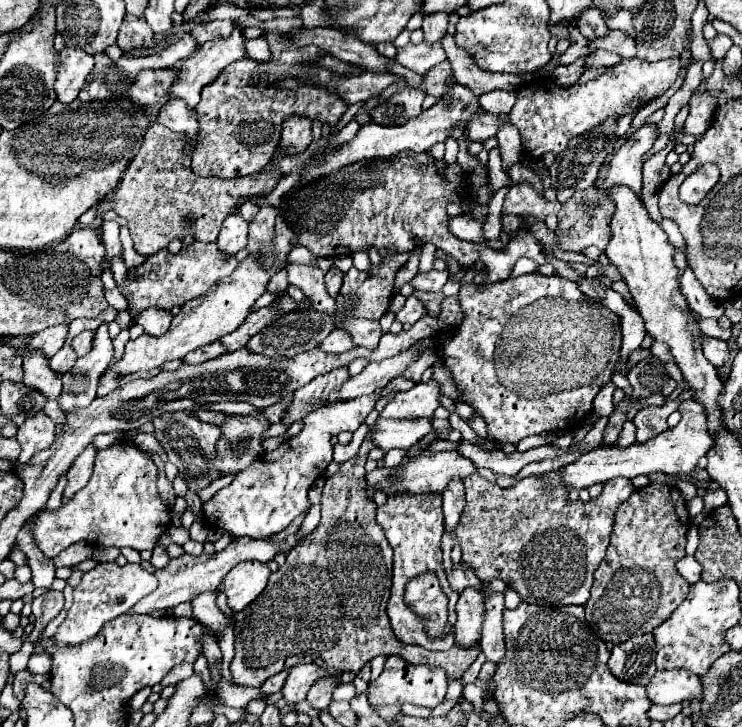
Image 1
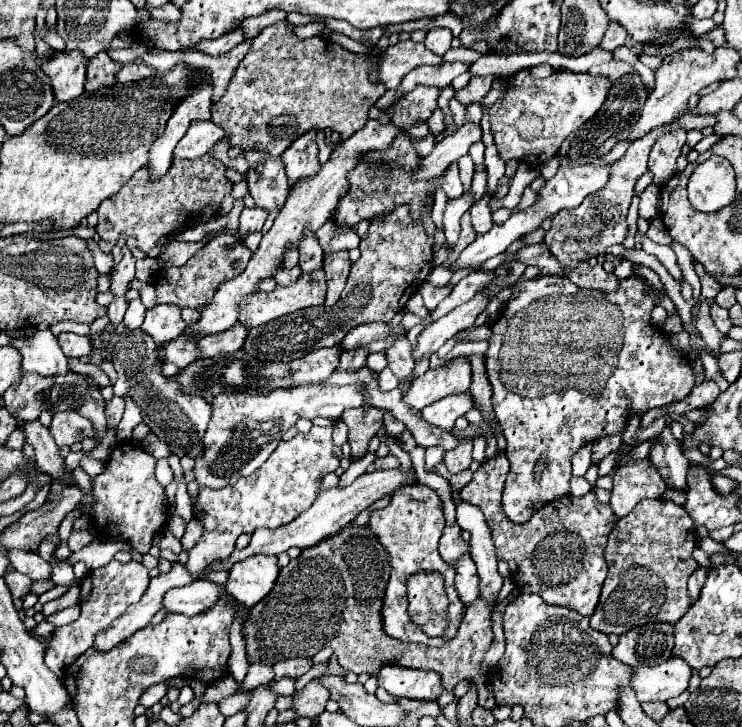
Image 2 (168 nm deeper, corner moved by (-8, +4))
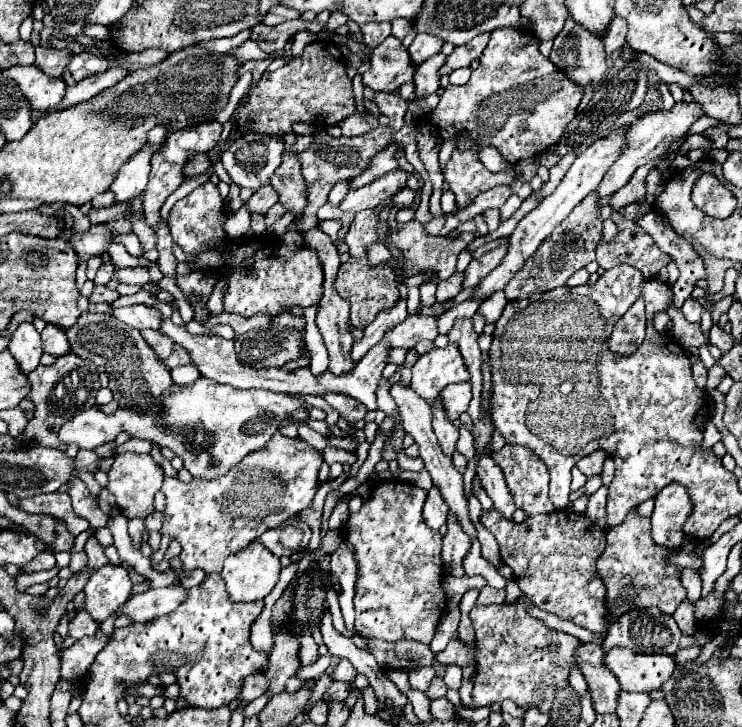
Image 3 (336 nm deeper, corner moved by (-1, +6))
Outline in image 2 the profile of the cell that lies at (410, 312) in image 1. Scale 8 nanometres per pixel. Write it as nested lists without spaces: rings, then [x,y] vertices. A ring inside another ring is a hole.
[[[423,283],[419,287],[419,293],[423,295],[423,303],[429,311],[433,311],[449,293],[451,293],[451,285],[445,285],[445,287],[435,287],[435,285],[429,285],[429,283]]]

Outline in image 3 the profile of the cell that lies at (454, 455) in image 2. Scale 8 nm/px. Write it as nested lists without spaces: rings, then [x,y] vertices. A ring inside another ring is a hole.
[[[438,401],[432,403],[432,425],[434,425],[434,433],[438,437],[438,443],[444,451],[446,457],[452,457],[454,455],[454,449],[456,449],[456,441],[458,441],[458,429],[446,419],[442,407]]]

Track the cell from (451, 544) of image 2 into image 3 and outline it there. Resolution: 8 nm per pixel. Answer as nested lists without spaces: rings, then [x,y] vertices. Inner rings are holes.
[[[432,487],[428,491],[426,503],[424,503],[424,521],[432,531],[440,531],[440,527],[448,519],[448,505],[444,505],[444,499],[440,497],[440,491]]]

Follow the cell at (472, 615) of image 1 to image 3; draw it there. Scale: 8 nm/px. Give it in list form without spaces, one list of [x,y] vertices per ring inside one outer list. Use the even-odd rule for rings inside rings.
[[[450,513],[448,515],[448,533],[442,543],[442,561],[448,567],[450,575],[454,575],[454,577],[464,575],[462,561],[468,551],[470,551],[470,537],[460,529],[460,525],[456,523],[456,517]]]

